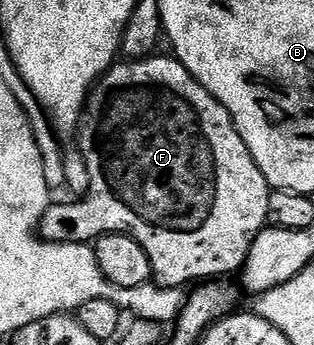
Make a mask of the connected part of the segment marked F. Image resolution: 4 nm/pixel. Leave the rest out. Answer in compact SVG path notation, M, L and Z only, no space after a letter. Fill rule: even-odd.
M158 56L121 60L113 64L112 68L96 82L86 106L87 112L83 114L82 124L78 129L78 138L80 137L78 147L88 165L90 187L82 199L72 199L76 201L70 203L49 204L40 220L38 233L45 241L55 241L57 245L82 245L95 242L97 237L102 237L105 233L124 233L127 237L133 237L146 251L152 268L152 281L166 289L179 289L191 286L193 283L204 283L209 279L227 278L224 276L234 272L235 269L236 272L243 270L244 260L248 257L254 239L260 234L260 230L268 225L270 186L262 175L258 163L254 163L254 155L250 155L242 135L238 135L232 116L228 114L226 107L222 107L222 103L218 103L218 99L214 99L214 95L210 95L210 91L206 91L206 87L202 87L202 83L198 83L198 79L194 79L194 75L190 75L190 71L186 71L186 67L181 61L176 60L175 56Z

